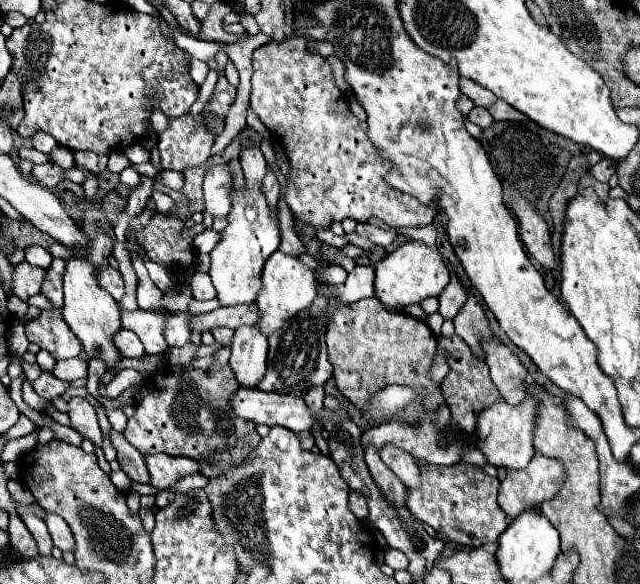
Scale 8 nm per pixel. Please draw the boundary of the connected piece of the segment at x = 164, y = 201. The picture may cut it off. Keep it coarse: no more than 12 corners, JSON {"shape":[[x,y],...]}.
{"shape":[[154,190],[152,197],[159,213],[173,210],[174,201]]}

